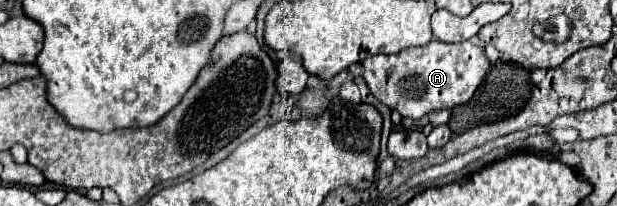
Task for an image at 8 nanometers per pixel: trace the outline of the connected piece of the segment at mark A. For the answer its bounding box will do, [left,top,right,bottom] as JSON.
[363,40,489,120]

